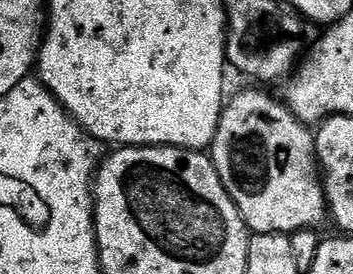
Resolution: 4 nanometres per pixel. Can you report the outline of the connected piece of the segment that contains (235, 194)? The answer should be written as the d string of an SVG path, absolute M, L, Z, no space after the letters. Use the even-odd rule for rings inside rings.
M249 88L242 94L228 99L221 111L219 128L213 137L211 157L227 188L229 199L237 205L241 219L245 221L253 234L287 234L296 235L296 230L309 230L321 221L326 221L325 188L323 175L317 160L315 134L310 127L299 121L285 105L284 101L264 94L264 89Z

